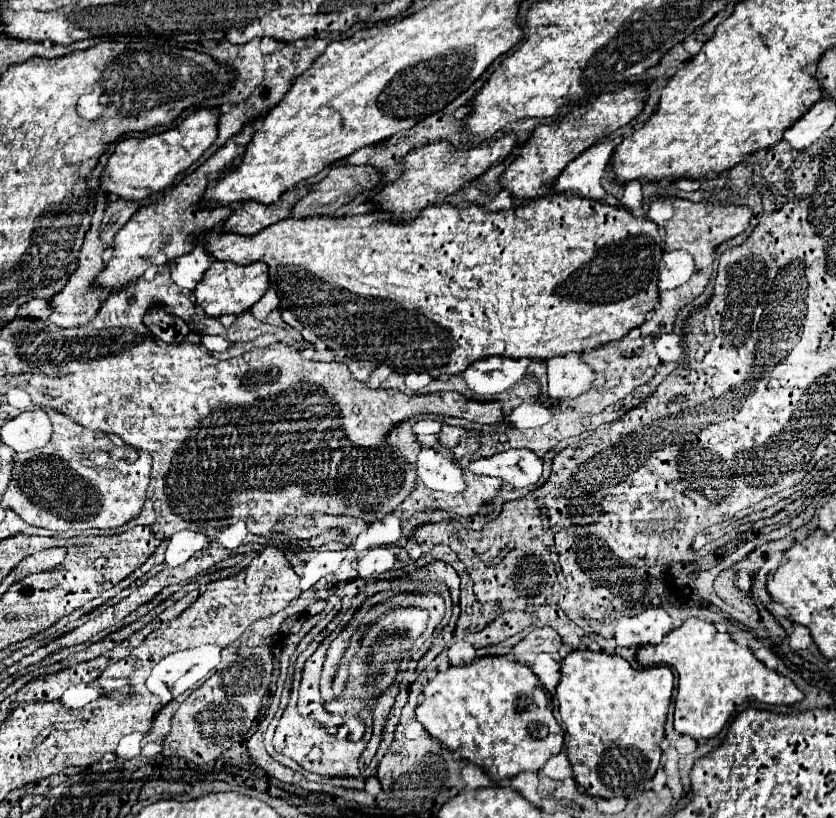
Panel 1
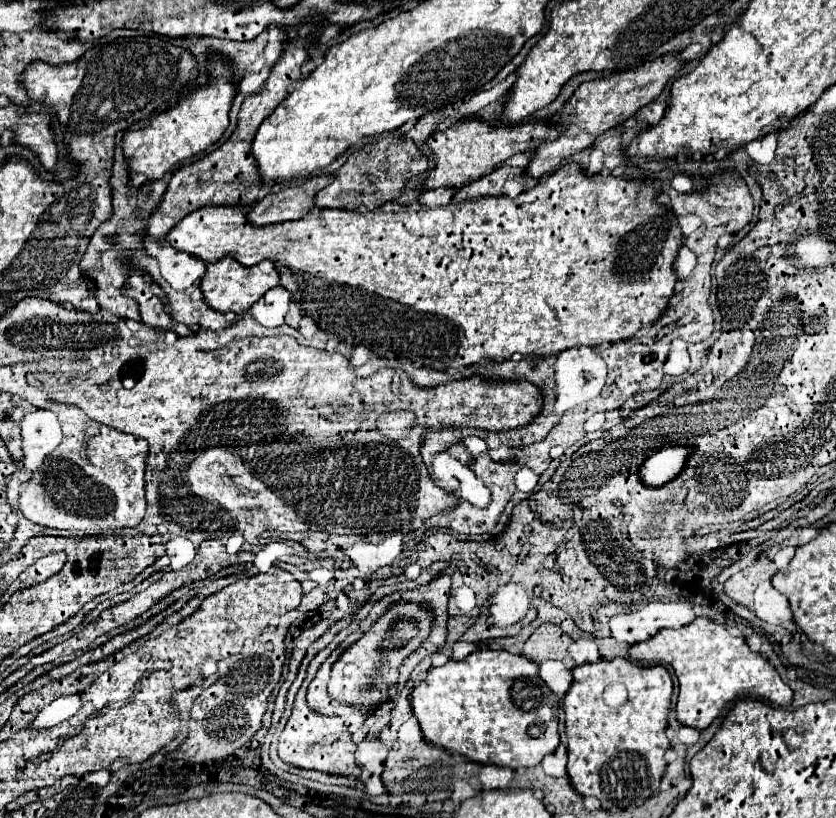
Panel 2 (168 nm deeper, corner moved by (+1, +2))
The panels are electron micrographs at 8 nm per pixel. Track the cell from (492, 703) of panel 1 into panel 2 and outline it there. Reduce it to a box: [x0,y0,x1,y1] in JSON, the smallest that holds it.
[411,649,559,769]

